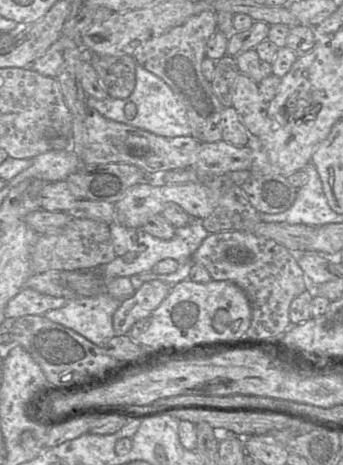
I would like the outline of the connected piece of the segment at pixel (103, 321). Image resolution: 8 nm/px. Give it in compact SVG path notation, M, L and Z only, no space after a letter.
M101 293L92 297L70 297L67 303L58 309L43 315L82 335L98 347L103 347L115 334L113 315L121 301Z

